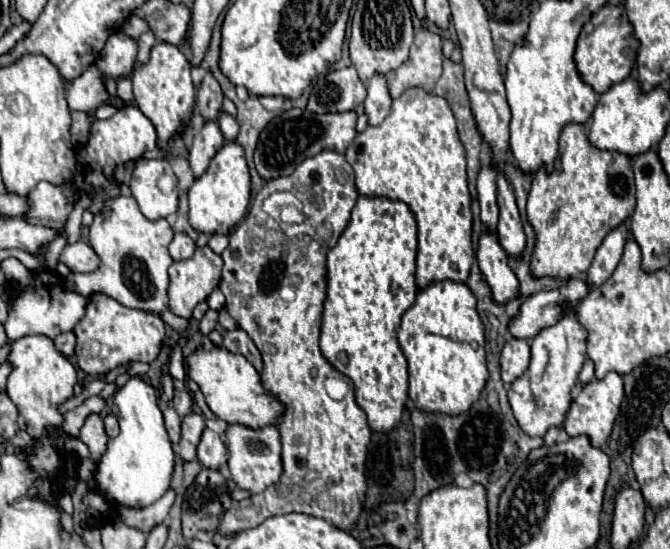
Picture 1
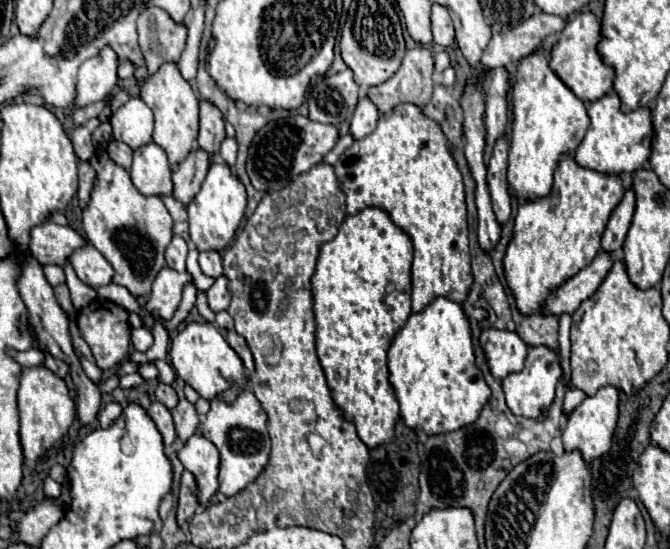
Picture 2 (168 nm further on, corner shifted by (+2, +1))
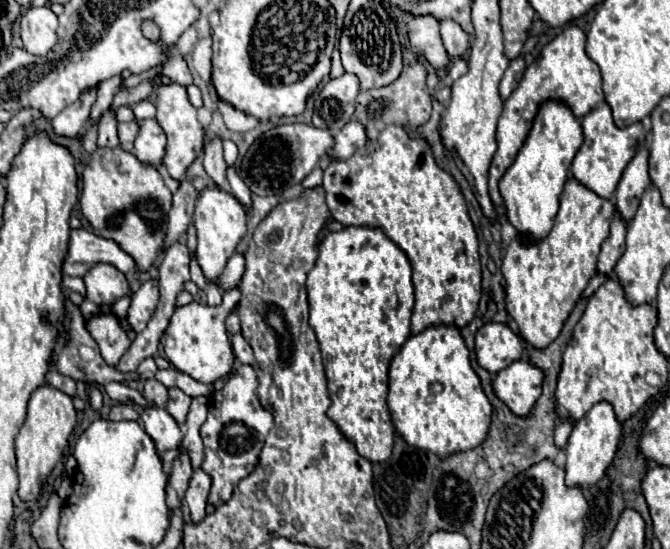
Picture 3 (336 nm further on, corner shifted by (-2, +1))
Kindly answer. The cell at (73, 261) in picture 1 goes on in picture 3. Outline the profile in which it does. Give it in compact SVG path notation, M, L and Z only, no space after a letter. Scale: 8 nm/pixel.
M98 262L96 266L92 266L84 276L84 284L86 300L80 306L80 310L84 312L86 320L98 314L98 306L102 302L116 302L122 296L130 296L128 280L112 264Z

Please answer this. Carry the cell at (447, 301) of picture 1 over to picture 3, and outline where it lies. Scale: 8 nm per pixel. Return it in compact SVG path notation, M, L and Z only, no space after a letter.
M454 324L428 326L402 344L390 362L388 406L392 422L406 442L422 450L432 450L440 458L484 442L492 404L482 390L478 374L470 366L470 352Z

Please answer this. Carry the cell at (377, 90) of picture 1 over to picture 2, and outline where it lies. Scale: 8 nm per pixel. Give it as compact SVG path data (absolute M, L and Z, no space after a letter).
M360 98L358 106L356 106L356 112L350 120L350 130L348 130L350 136L354 140L360 140L360 138L368 136L376 128L378 116L380 116L378 108L368 98Z

